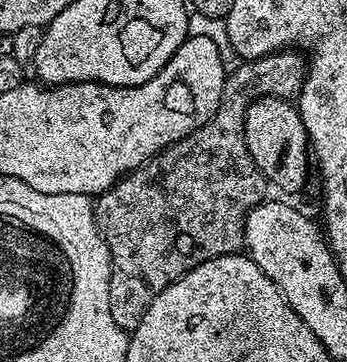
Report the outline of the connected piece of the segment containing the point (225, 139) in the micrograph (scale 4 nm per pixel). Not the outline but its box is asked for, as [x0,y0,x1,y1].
[93,48,307,332]

